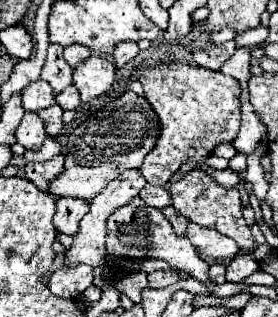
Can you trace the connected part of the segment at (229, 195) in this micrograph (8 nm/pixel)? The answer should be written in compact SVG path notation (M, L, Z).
M194 169L190 173L186 173L180 181L172 183L168 187L168 193L172 197L172 205L190 221L202 225L202 227L212 227L218 229L220 233L232 237L240 249L256 249L256 243L252 239L252 231L246 225L244 217L242 217L242 207L240 207L240 193L238 189L224 189L222 185L218 185L212 177L208 177L204 171Z

